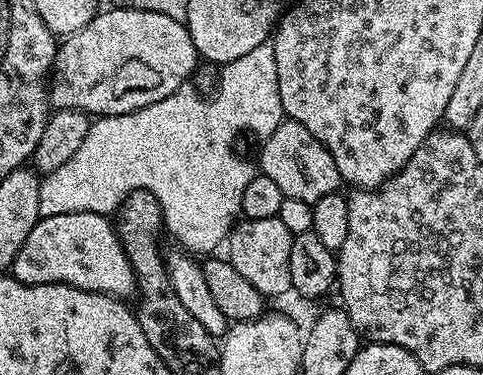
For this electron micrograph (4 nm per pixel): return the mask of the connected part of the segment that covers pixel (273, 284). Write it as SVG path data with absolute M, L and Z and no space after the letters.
M277 217L272 219L243 218L234 224L228 236L228 258L230 264L239 271L260 293L267 297L282 295L291 290L290 258L292 257L292 241L287 226Z

